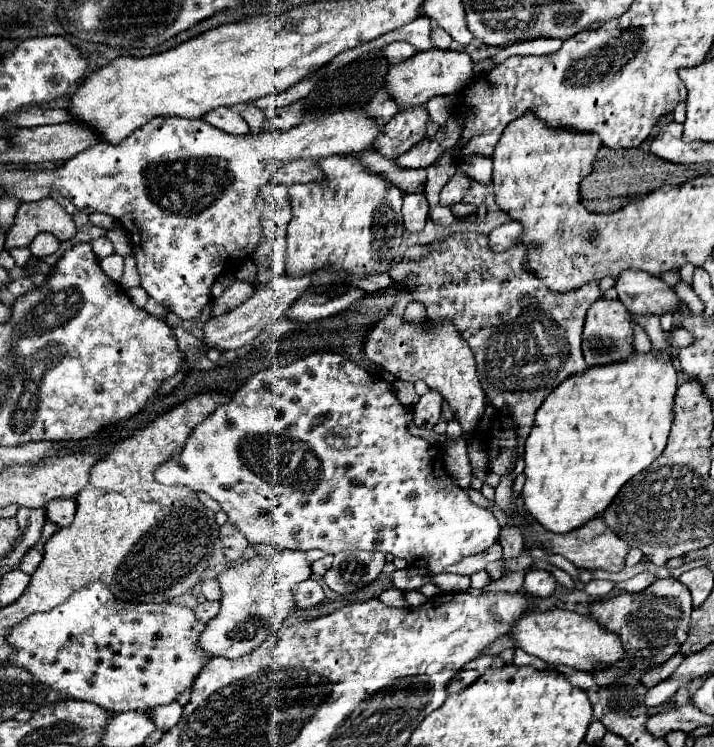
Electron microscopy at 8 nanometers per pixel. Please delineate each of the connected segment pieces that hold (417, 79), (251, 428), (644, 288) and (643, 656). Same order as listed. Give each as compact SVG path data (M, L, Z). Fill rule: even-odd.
M443 50L441 56L435 52L417 52L409 60L403 60L399 64L391 64L385 74L385 90L391 100L397 102L399 110L415 108L427 104L433 96L449 96L461 92L469 80L473 78L473 62L467 52L453 52Z
M311 354L305 358L299 358L297 362L285 367L270 367L252 375L241 387L241 390L231 398L231 402L217 408L193 434L187 438L187 444L179 456L173 456L165 466L159 466L155 472L155 478L161 484L185 484L191 490L207 492L213 496L221 508L227 512L229 522L233 522L251 544L269 544L277 550L313 550L319 548L327 554L337 552L353 552L353 550L385 551L396 558L405 558L411 566L427 568L431 574L441 574L447 566L479 554L487 550L491 544L499 538L499 524L491 510L479 508L471 502L469 494L459 488L459 484L447 474L445 462L441 458L441 450L433 446L431 456L431 442L419 436L413 436L409 432L409 424L413 422L413 410L403 406L395 392L387 388L387 382L383 378L375 380L371 374L367 374L361 366L355 362L349 362L341 358L339 354Z
M625 270L625 274L617 278L615 288L621 302L625 302L625 308L629 308L629 312L635 316L661 316L667 312L675 314L683 306L673 288L669 288L661 278L653 278L645 272Z
M677 578L655 580L647 590L629 594L621 592L617 596L601 596L593 600L589 616L595 618L605 630L619 636L625 644L625 656L635 658L641 666L659 666L667 662L687 638L689 616L691 616L691 592Z

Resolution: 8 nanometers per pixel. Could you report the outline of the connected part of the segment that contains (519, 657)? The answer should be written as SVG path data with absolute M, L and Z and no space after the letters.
M520 648L515 649L513 664L517 666L531 666L537 670L543 670L547 667L546 663L543 662L540 658L529 655Z

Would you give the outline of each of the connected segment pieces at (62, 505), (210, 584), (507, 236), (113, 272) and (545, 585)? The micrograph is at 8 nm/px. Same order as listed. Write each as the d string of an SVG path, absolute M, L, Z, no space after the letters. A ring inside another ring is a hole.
M57 500L57 502L49 502L49 506L45 506L45 516L49 522L57 524L59 528L65 528L73 522L75 516L75 500Z
M205 580L203 582L203 596L207 600L221 600L221 586L217 580Z
M507 222L495 230L491 230L487 234L489 238L489 248L493 252L503 252L503 250L509 250L517 244L517 238L521 234L521 226L517 226L517 222Z
M111 254L111 256L103 258L103 260L99 262L99 266L101 266L101 270L103 270L111 280L115 280L115 282L121 280L121 274L123 274L123 256Z
M529 570L525 576L523 590L535 598L549 598L555 592L555 578L545 570Z

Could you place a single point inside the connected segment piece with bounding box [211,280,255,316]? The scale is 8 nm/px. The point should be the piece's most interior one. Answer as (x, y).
(238, 292)

